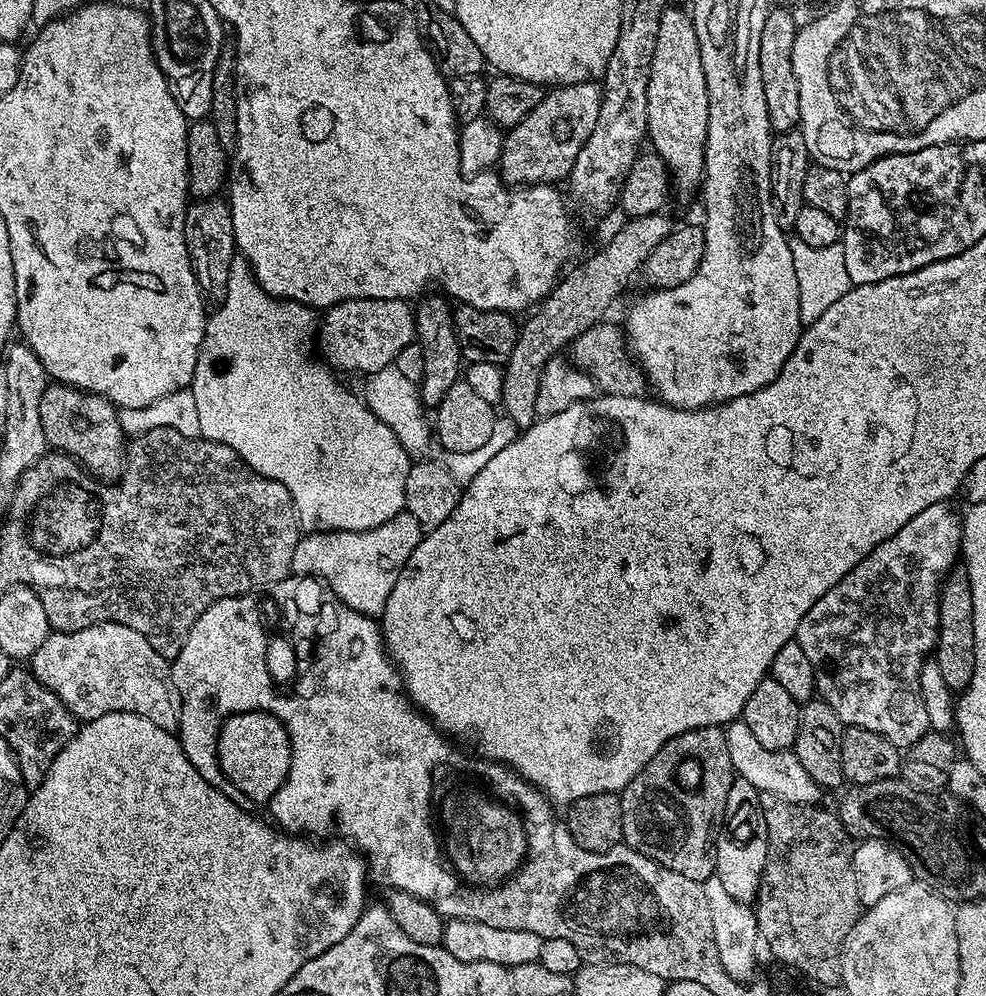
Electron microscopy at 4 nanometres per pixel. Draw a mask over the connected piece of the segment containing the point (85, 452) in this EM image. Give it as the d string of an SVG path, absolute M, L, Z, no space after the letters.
M52 382L42 394L42 406L38 406L38 414L42 414L42 434L46 434L49 449L64 452L77 460L81 468L104 482L115 481L123 473L126 463L126 433L120 425L120 413L116 405L105 396L72 388L68 384Z

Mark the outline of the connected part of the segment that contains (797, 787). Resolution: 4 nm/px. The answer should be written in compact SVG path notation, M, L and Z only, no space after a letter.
M743 719L734 720L727 725L724 737L729 762L732 764L733 773L739 779L750 782L750 786L757 788L760 793L778 794L778 798L786 798L786 802L813 806L821 803L821 786L818 782L814 782L814 778L810 778L810 774L806 774L806 766L802 766L802 762L798 762L795 751L766 750L762 746L762 742L758 742L758 738L754 738L750 726L746 726Z

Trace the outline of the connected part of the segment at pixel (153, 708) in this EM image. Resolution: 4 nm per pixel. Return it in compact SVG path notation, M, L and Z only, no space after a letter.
M95 624L77 632L49 631L46 642L30 657L30 671L70 710L77 721L87 722L111 712L129 712L150 718L154 726L175 733L179 726L180 695L171 681L169 661L138 630L121 624Z

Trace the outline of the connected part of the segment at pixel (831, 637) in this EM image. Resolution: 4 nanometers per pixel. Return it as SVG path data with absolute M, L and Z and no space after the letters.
M946 500L934 502L934 506L926 506L926 510L922 510L922 514L914 514L914 518L910 518L910 522L906 522L906 526L902 526L902 530L898 530L898 534L886 538L886 542L882 542L873 552L866 554L866 558L862 558L862 562L858 562L858 566L854 566L854 570L850 570L850 574L846 574L846 578L842 578L842 582L838 582L833 588L826 590L826 594L822 594L822 598L818 598L818 602L814 602L814 606L810 606L810 614L806 614L806 618L802 618L796 631L795 640L802 646L806 658L810 658L810 666L814 666L816 696L828 703L830 710L834 710L834 714L838 714L838 718L845 726L874 730L874 734L882 734L882 738L886 738L895 748L901 750L908 749L911 744L918 742L918 738L922 738L930 730L926 704L923 701L922 690L919 688L919 674L924 661L935 653L936 639L940 636L940 587L948 579L949 572L957 567L962 556L960 543L964 537L964 517L961 509L956 509L954 505L955 503Z

